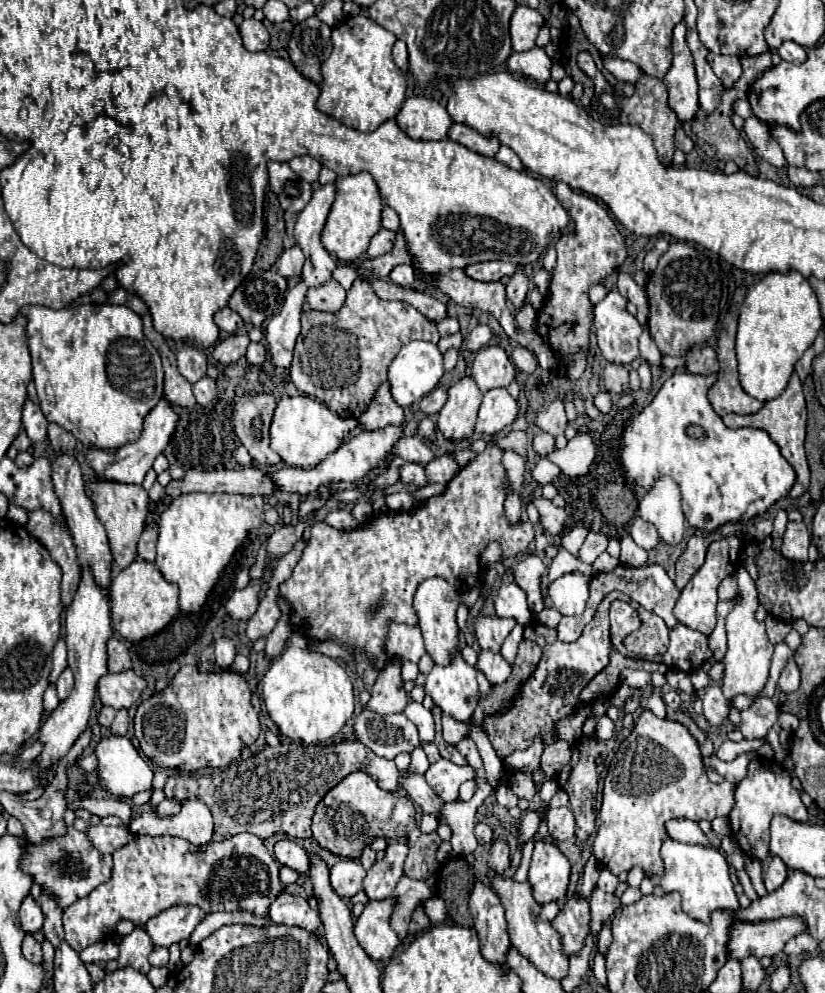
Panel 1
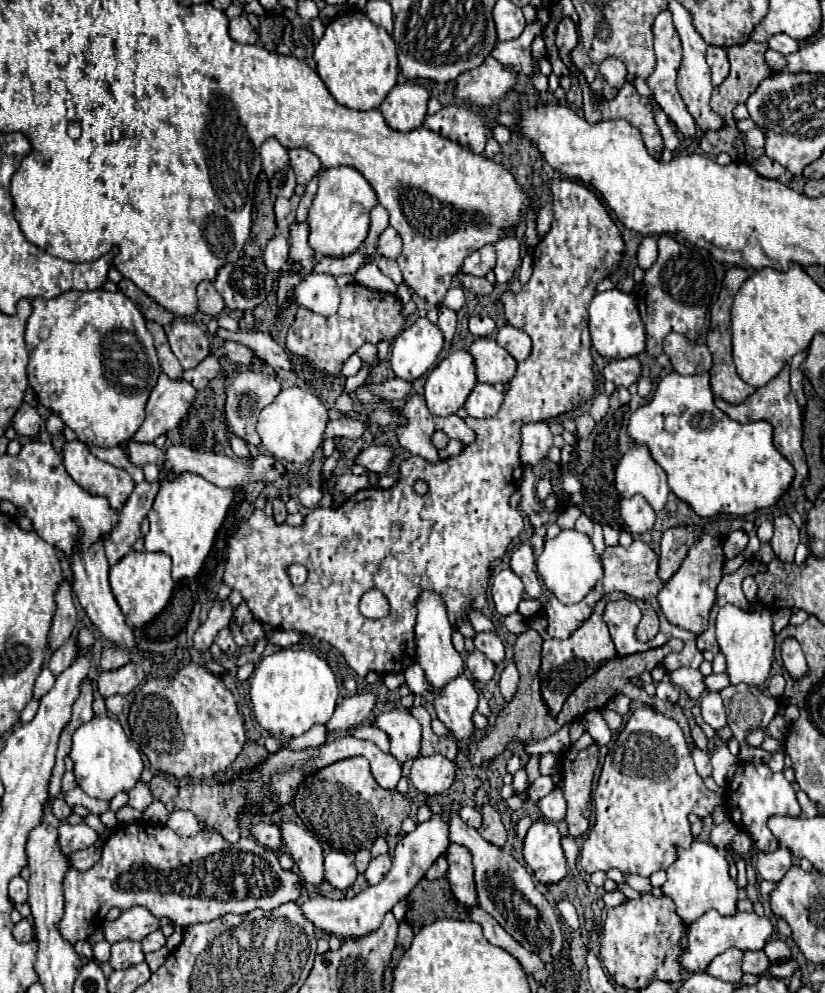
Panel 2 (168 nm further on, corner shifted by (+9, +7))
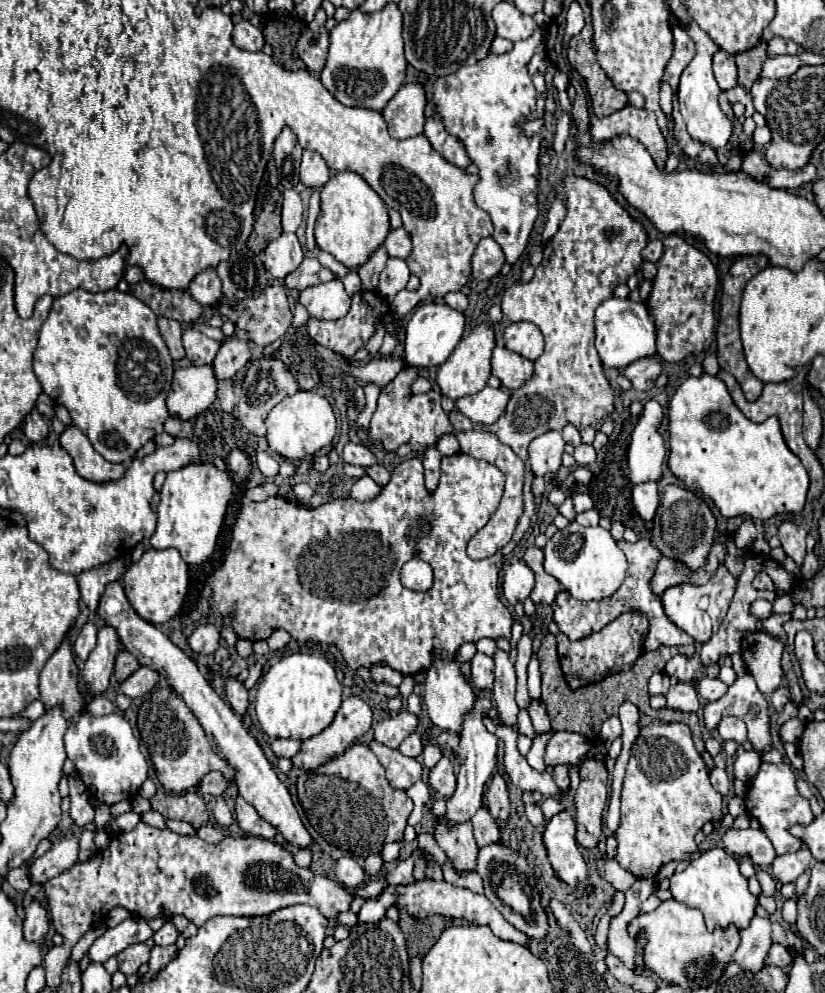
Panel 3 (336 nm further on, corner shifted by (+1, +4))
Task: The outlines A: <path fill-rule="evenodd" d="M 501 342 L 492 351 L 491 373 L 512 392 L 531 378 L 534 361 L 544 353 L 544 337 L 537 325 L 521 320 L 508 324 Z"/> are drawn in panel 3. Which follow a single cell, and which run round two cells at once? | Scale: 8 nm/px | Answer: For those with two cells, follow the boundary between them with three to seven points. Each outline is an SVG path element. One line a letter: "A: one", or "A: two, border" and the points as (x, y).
A: two, border (502, 342), (507, 348), (518, 352), (533, 362)

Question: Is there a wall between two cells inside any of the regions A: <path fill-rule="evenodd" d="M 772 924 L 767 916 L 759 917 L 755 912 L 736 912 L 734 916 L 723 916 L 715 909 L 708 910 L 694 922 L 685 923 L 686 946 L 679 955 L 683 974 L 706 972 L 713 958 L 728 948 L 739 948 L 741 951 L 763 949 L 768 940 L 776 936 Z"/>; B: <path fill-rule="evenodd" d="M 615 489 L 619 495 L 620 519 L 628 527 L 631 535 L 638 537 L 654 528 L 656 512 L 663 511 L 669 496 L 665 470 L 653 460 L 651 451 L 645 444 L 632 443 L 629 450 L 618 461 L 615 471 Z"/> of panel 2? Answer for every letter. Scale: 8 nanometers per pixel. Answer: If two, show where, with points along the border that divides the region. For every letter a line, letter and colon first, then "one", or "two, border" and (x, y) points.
A: one
B: two, border (619, 498), (640, 494), (655, 512)

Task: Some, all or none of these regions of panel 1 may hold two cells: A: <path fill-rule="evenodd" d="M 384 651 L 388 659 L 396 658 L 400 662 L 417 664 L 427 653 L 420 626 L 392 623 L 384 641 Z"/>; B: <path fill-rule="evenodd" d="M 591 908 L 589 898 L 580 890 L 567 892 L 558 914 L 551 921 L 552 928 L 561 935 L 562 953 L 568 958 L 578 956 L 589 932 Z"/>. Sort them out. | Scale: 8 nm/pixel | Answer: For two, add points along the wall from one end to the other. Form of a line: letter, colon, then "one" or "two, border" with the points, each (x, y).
A: one
B: one

